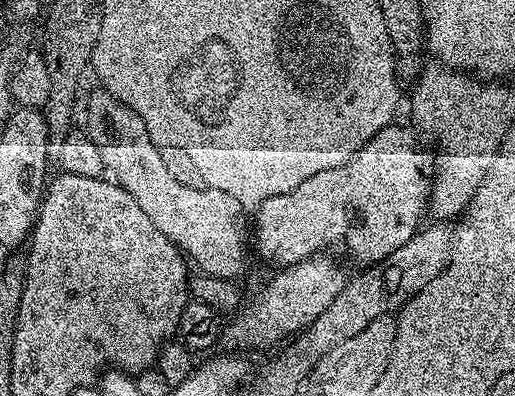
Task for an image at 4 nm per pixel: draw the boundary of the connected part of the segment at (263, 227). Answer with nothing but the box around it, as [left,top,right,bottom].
[253,122,437,266]

